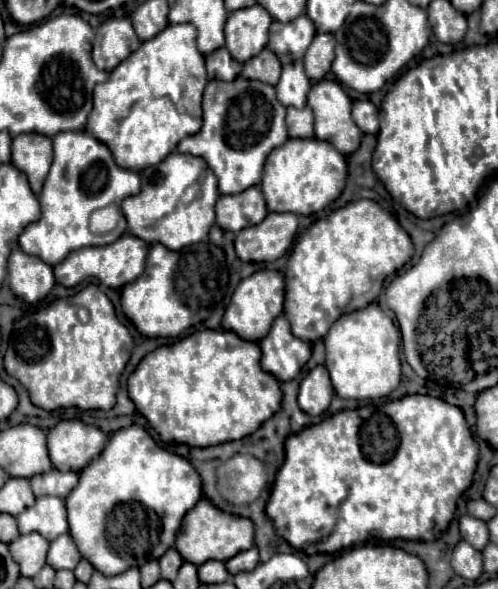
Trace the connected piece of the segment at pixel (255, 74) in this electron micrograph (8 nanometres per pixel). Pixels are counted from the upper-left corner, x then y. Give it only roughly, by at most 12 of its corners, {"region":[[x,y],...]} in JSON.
{"region":[[263,49],[243,65],[247,79],[277,85],[281,63],[273,51]]}

